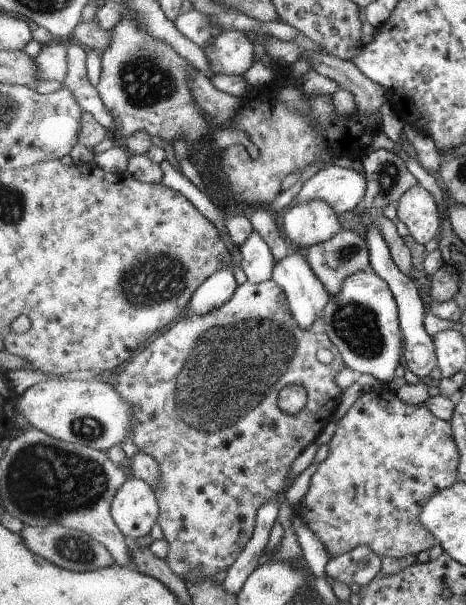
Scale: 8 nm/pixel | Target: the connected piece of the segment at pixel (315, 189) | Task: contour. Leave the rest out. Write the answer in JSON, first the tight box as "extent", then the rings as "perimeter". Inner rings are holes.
{"extent":[294,164,369,213],"perimeter":[[[333,164],[324,167],[314,176],[306,181],[304,186],[300,188],[300,192],[295,196],[294,200],[297,204],[306,204],[313,200],[324,200],[333,207],[338,213],[355,210],[364,200],[368,190],[369,178],[366,175],[366,170],[362,172],[352,168],[343,168]]]}

